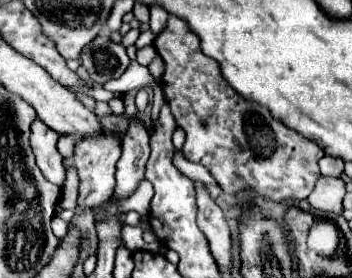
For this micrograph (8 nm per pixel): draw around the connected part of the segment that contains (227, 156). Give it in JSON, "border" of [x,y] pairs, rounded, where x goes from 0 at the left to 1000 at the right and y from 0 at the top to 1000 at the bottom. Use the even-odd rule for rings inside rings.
{"border":[[[483,61],[472,104],[438,140],[438,169],[449,198],[466,212],[466,270],[455,291],[466,356],[477,363],[489,392],[500,450],[528,471],[528,514],[517,529],[528,572],[580,594],[597,615],[597,629],[614,644],[614,658],[631,673],[636,694],[670,701],[705,680],[705,687],[722,687],[727,701],[750,701],[756,716],[778,730],[801,730],[813,716],[852,723],[886,694],[892,658],[909,637],[903,579],[920,565],[920,543],[898,514],[864,500],[841,471],[773,428],[756,385],[693,363],[682,342],[670,342],[665,320],[653,320],[648,299],[631,284],[619,227],[574,198],[568,147],[523,90],[517,68]]]}

